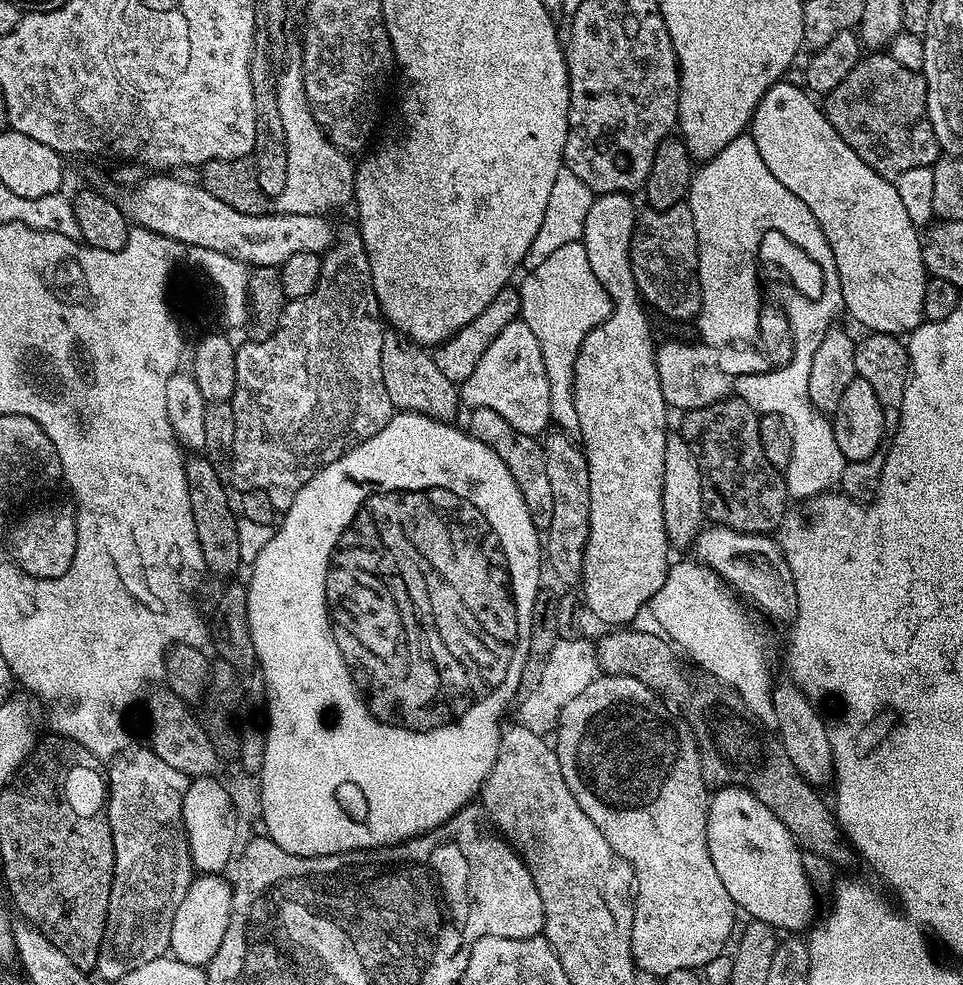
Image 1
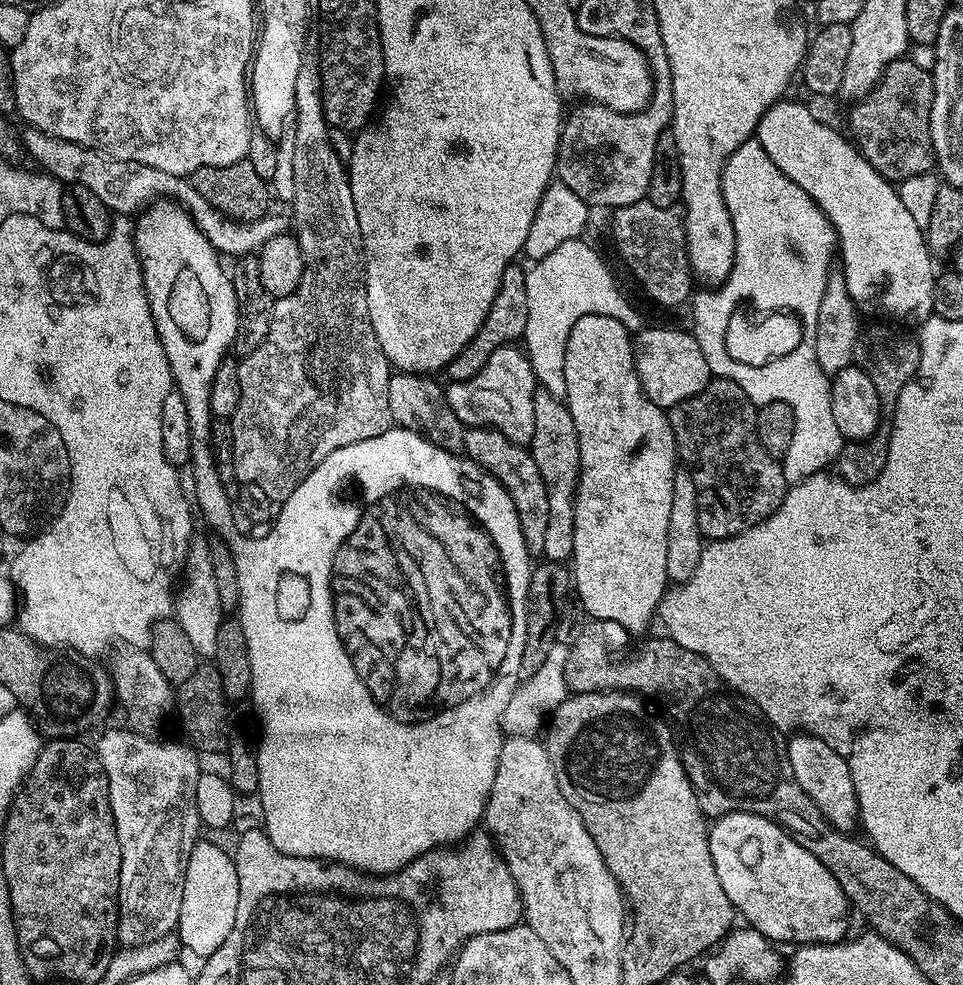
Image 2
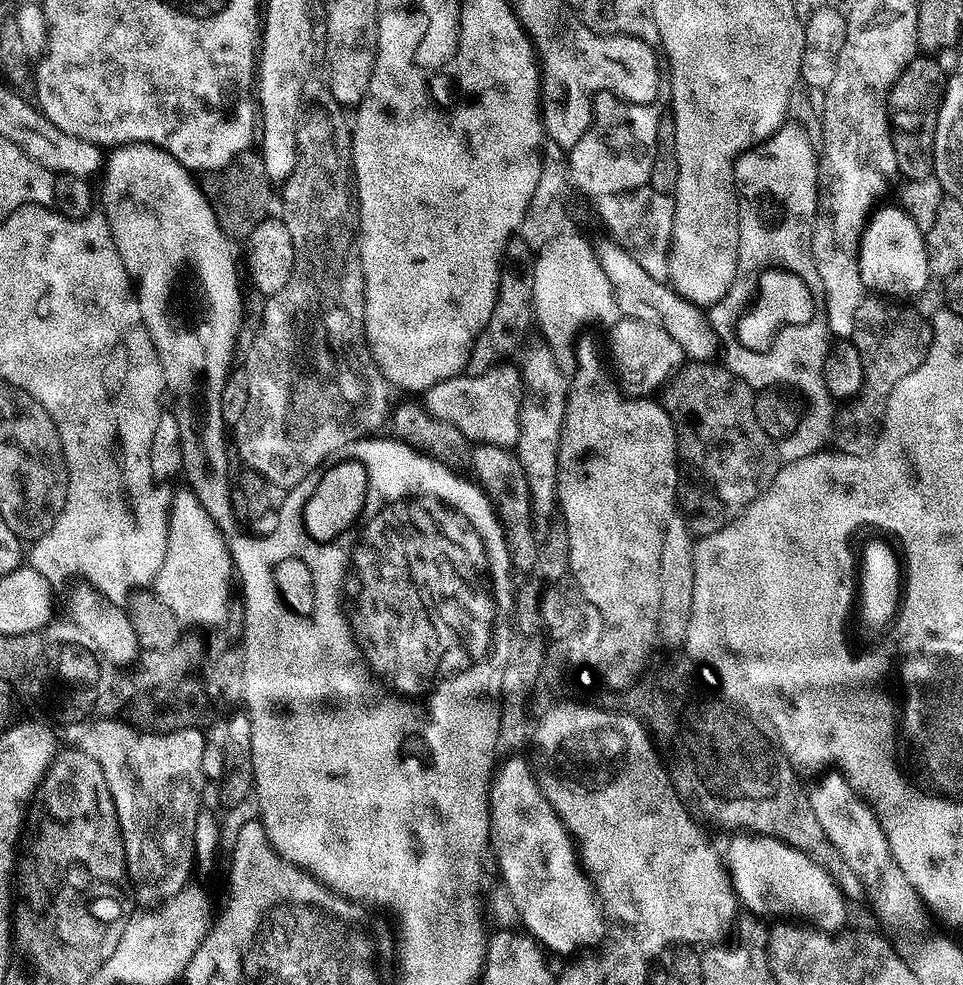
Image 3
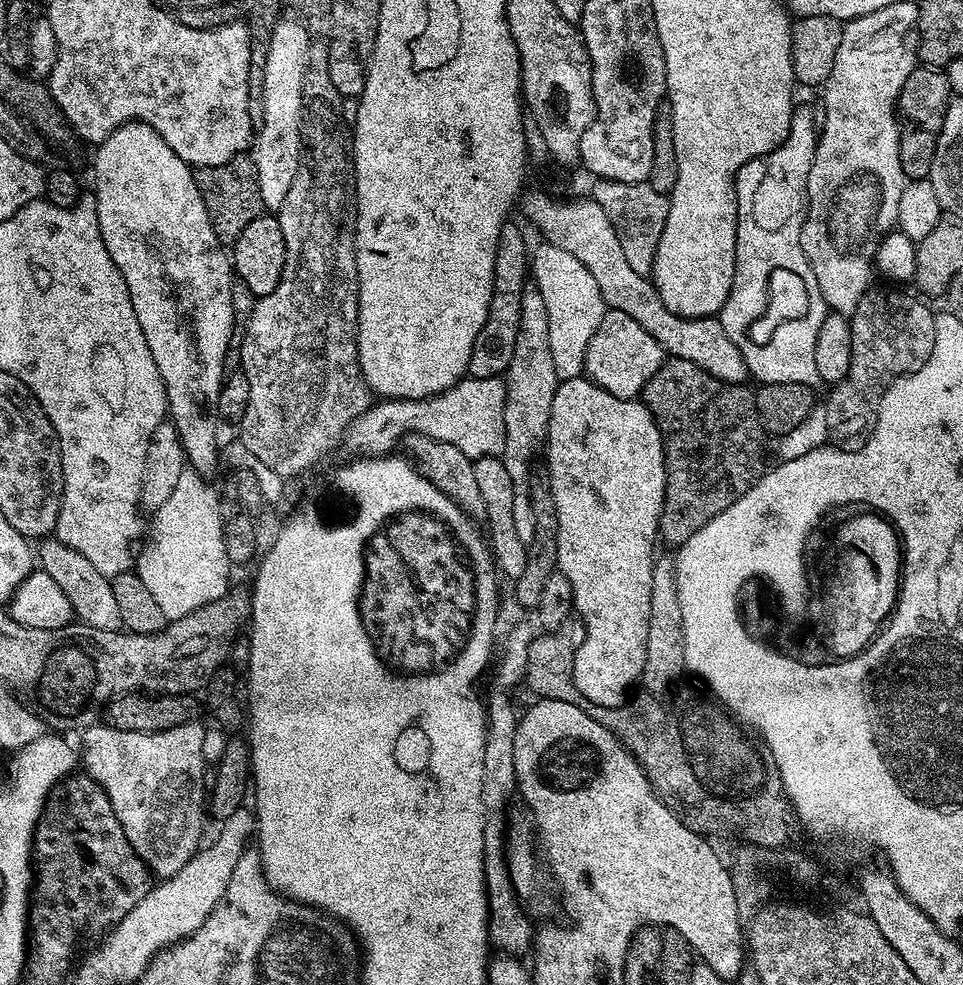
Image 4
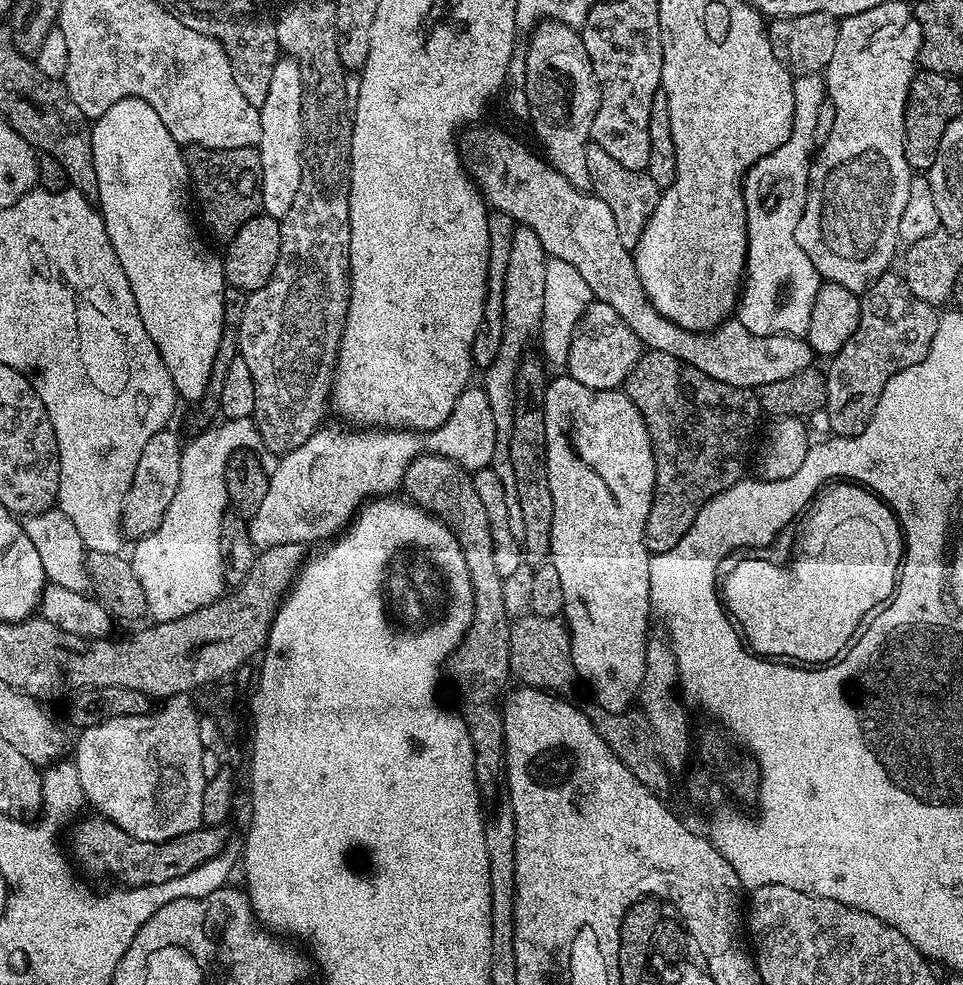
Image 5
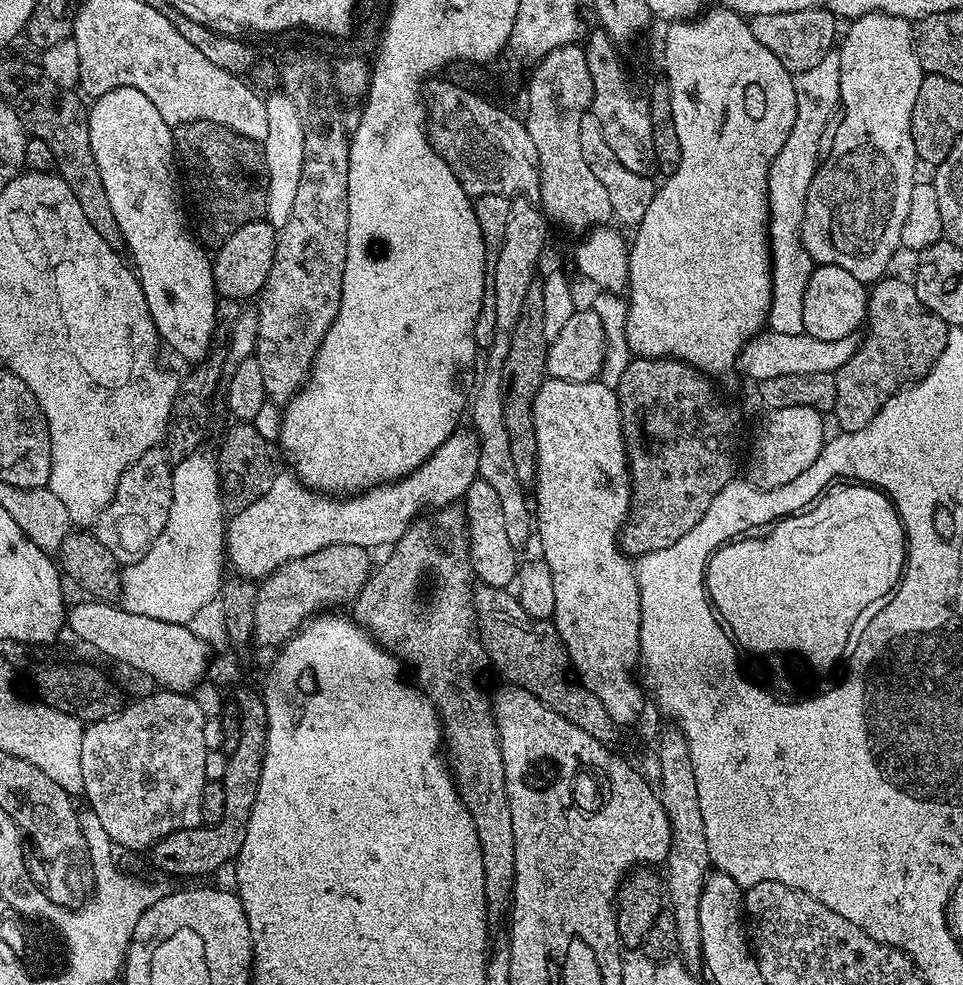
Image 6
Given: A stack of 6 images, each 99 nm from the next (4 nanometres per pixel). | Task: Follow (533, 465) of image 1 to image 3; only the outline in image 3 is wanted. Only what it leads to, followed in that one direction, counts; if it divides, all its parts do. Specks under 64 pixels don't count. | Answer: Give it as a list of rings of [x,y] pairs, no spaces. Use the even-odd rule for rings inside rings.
[[[476,444],[472,448],[470,472],[476,483],[488,495],[488,499],[496,506],[500,525],[504,527],[504,537],[510,550],[513,569],[520,574],[534,570],[534,562],[538,559],[542,540],[540,536],[536,537],[538,529],[533,515],[532,495],[526,478],[526,470],[522,470],[522,462],[515,451],[502,446]]]

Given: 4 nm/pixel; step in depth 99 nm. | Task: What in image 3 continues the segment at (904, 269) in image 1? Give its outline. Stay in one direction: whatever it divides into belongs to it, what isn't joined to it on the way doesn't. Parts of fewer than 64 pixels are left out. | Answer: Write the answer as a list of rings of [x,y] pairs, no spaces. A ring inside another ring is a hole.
[[[877,207],[860,233],[860,281],[865,289],[880,298],[918,295],[930,281],[924,238],[900,207]]]

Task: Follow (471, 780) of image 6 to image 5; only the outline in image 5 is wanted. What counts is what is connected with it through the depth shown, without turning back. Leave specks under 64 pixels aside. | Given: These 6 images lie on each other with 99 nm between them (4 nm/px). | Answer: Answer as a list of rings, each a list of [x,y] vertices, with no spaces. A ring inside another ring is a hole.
[[[417,456],[410,462],[410,466],[404,475],[402,485],[407,499],[420,505],[433,516],[440,517],[444,525],[458,538],[462,554],[466,558],[466,570],[470,576],[472,589],[474,590],[474,614],[472,625],[464,636],[464,641],[456,648],[455,652],[448,657],[446,672],[452,675],[456,683],[456,696],[460,699],[459,715],[463,716],[466,726],[470,730],[470,742],[474,746],[474,766],[476,767],[476,785],[480,788],[481,797],[488,798],[496,792],[496,783],[501,783],[502,769],[504,768],[504,713],[501,701],[496,698],[509,687],[510,673],[510,634],[512,624],[510,613],[501,607],[500,592],[506,586],[505,577],[498,574],[494,563],[494,540],[490,530],[490,518],[486,518],[486,506],[482,506],[482,498],[478,498],[478,490],[474,490],[472,473],[467,472],[462,466],[454,461],[441,456]]]

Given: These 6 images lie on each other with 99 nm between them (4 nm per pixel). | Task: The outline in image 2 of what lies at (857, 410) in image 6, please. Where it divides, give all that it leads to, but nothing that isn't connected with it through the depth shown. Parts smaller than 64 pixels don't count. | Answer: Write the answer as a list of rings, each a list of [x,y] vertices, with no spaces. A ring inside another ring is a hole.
[[[884,326],[888,328],[868,328],[861,331],[858,341],[855,363],[874,382],[874,390],[878,390],[880,399],[880,419],[882,422],[878,430],[868,440],[858,440],[845,443],[841,452],[837,454],[834,463],[835,470],[840,471],[839,479],[845,484],[851,484],[854,488],[861,488],[864,484],[874,482],[878,474],[882,474],[882,466],[886,466],[886,454],[888,453],[888,440],[892,436],[891,421],[898,394],[908,385],[908,381],[916,374],[916,368],[920,362],[920,345],[915,335],[907,336],[899,332],[899,327]]]

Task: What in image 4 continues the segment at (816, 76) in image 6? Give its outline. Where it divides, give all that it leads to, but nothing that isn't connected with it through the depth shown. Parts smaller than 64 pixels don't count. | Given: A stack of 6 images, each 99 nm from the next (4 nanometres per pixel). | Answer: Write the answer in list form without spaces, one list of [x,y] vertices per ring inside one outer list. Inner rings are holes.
[[[793,107],[792,125],[786,139],[774,151],[746,162],[736,175],[736,277],[718,319],[730,342],[738,346],[751,379],[760,384],[811,385],[820,380],[814,366],[814,342],[818,342],[818,330],[822,330],[822,322],[830,314],[830,309],[822,298],[822,290],[818,290],[818,278],[814,278],[814,270],[810,270],[810,262],[806,262],[806,254],[800,245],[808,175],[816,157],[817,139],[818,130],[814,126],[811,107]]]

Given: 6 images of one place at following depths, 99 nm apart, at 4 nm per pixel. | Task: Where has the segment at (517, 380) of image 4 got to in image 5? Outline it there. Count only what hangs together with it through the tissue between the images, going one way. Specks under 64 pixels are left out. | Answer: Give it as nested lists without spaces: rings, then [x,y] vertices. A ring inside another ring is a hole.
[[[517,226],[514,230],[514,243],[510,249],[510,262],[506,262],[506,280],[502,294],[502,314],[504,329],[502,330],[502,350],[498,350],[498,358],[483,369],[482,387],[486,398],[490,398],[490,414],[494,414],[496,427],[496,445],[491,467],[502,478],[502,490],[506,494],[506,514],[510,514],[510,530],[514,538],[523,541],[522,510],[518,507],[518,490],[514,483],[514,469],[510,467],[510,430],[514,422],[514,406],[516,405],[516,375],[520,369],[520,361],[529,351],[528,343],[535,341],[540,334],[544,307],[546,306],[546,266],[549,257],[544,251],[542,242],[538,242],[538,234],[534,230]]]

